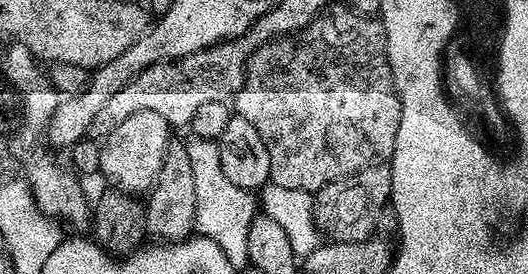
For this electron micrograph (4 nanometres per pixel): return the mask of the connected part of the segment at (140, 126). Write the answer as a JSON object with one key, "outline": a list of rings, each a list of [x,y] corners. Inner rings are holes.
{"outline":[[[140,111],[127,117],[127,121],[120,123],[110,135],[104,136],[100,174],[106,175],[116,190],[125,191],[134,197],[144,196],[153,190],[153,183],[159,177],[170,138],[169,122],[159,117],[159,113]]]}

